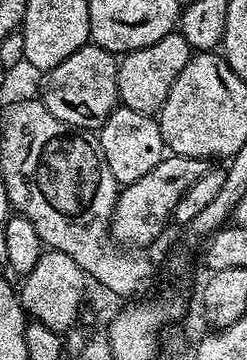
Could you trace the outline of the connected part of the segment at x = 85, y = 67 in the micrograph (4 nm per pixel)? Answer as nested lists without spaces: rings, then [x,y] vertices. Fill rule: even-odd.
[[[95,44],[78,48],[74,56],[66,56],[58,68],[47,71],[43,75],[44,94],[42,101],[44,107],[58,120],[79,130],[99,131],[104,121],[116,109],[120,97],[118,96],[118,58],[109,50],[104,50]]]

